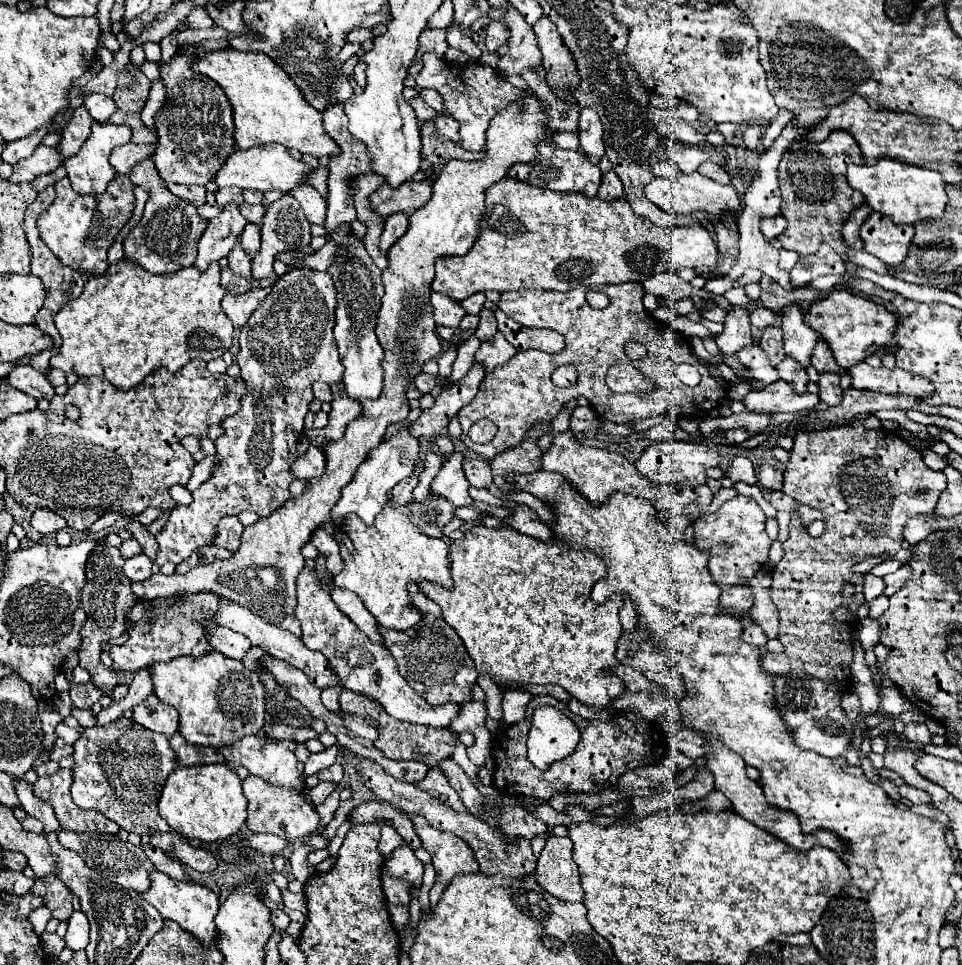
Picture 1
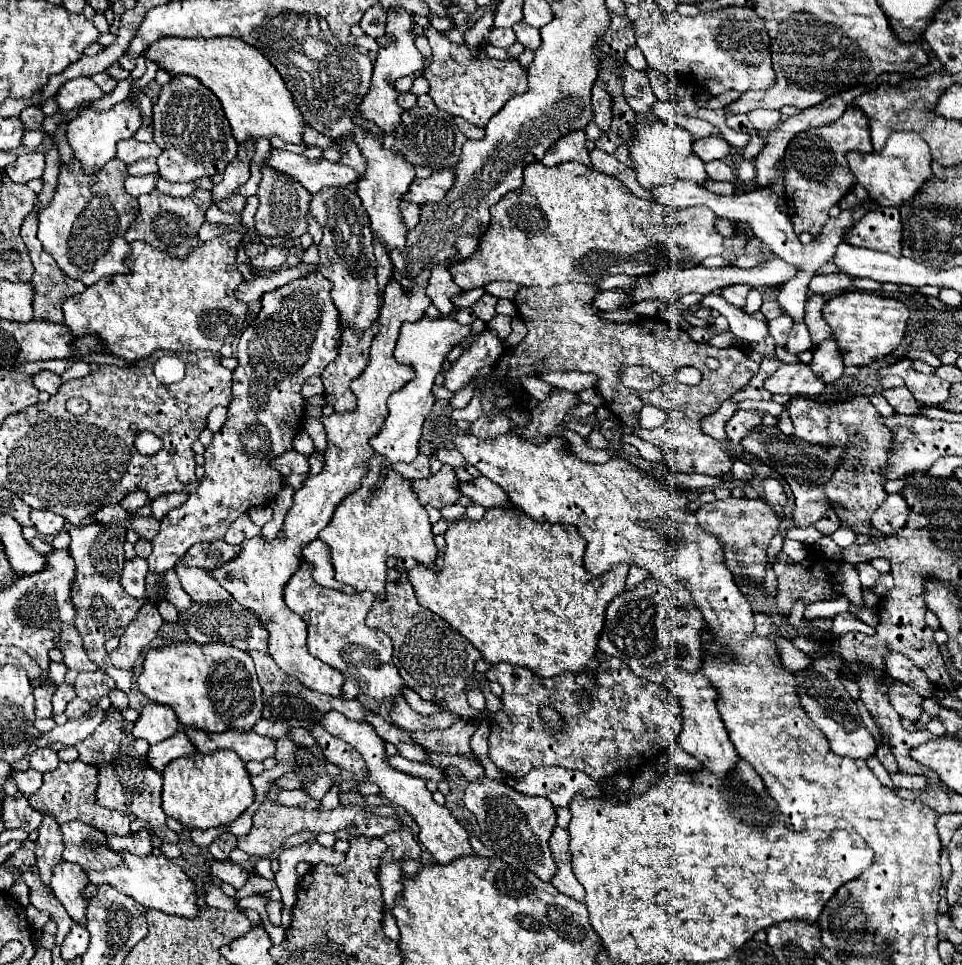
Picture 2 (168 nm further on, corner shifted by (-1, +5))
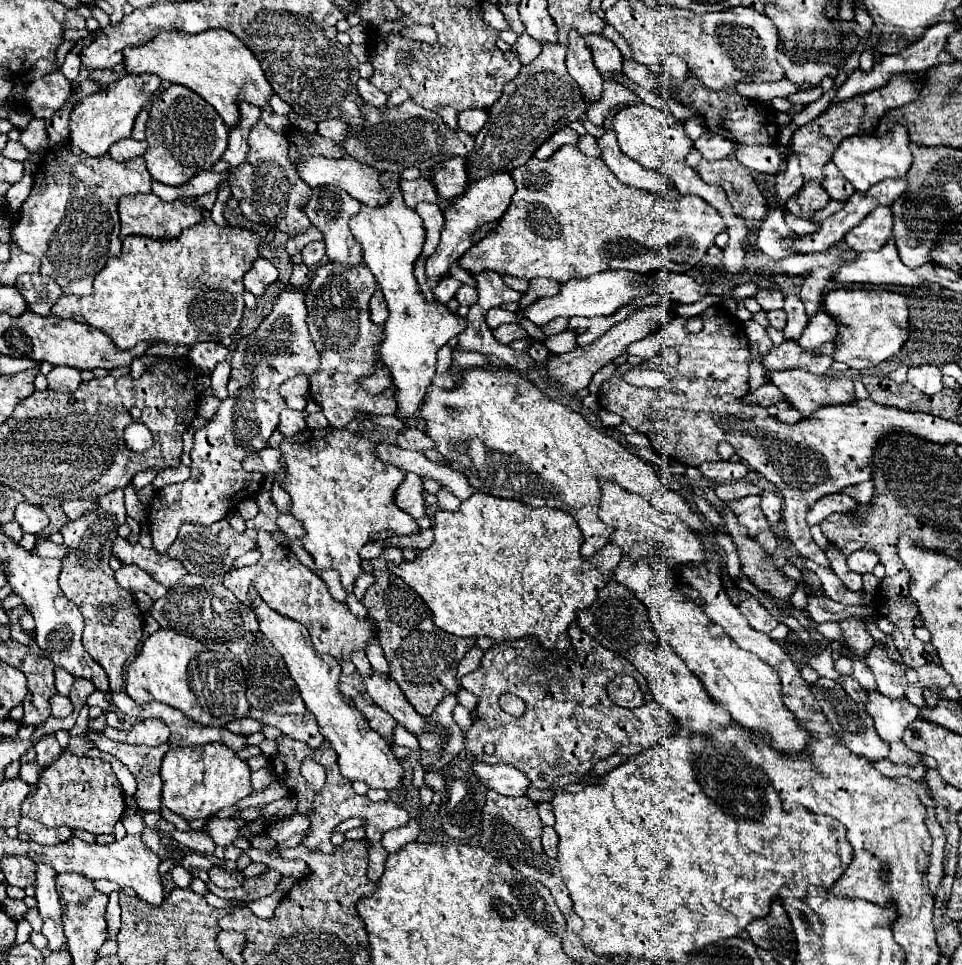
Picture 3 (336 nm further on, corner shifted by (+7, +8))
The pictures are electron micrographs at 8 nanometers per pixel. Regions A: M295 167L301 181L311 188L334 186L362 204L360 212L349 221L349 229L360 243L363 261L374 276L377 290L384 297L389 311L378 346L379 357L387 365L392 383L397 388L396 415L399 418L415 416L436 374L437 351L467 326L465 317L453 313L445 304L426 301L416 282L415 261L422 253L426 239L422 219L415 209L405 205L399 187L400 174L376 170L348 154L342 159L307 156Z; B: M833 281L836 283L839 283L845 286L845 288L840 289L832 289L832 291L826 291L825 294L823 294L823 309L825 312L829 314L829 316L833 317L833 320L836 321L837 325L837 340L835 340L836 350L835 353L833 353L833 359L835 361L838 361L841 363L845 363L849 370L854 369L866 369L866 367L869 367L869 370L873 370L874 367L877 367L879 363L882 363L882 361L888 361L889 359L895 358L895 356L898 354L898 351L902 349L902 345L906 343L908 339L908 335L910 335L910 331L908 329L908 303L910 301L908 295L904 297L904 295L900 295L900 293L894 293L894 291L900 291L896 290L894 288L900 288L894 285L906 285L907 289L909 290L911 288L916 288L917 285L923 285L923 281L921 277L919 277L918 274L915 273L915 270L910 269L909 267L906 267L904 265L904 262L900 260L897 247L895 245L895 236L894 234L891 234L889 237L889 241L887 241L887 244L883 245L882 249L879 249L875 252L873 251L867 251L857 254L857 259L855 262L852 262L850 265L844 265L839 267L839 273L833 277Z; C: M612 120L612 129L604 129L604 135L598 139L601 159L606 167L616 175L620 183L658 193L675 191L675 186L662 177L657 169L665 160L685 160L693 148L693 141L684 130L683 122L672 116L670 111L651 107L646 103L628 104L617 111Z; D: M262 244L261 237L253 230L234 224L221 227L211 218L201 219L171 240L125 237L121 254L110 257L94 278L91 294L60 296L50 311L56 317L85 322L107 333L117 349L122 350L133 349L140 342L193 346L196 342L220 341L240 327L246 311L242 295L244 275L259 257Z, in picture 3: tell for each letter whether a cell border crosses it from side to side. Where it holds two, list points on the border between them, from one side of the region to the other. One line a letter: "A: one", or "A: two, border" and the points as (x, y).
A: two, border (383, 171), (380, 179), (388, 192), (388, 200), (383, 204), (373, 207), (362, 204)
B: two, border (845, 287), (887, 286), (893, 288)
C: two, border (612, 129), (617, 145), (627, 156), (644, 167), (656, 170)
D: one

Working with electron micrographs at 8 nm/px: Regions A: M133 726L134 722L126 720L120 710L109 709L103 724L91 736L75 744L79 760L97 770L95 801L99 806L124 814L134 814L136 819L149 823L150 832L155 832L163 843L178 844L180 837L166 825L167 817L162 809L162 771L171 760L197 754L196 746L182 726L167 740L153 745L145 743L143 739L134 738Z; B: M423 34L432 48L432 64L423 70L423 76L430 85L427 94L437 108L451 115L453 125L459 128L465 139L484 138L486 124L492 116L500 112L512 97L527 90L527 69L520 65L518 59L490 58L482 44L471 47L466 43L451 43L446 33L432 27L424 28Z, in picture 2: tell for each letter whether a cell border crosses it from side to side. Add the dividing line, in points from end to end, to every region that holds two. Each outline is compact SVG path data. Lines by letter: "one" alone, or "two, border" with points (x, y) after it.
A: two, border (151, 745), (148, 748), (146, 760), (154, 768), (161, 771)
B: two, border (452, 118), (459, 116), (479, 127), (484, 127)

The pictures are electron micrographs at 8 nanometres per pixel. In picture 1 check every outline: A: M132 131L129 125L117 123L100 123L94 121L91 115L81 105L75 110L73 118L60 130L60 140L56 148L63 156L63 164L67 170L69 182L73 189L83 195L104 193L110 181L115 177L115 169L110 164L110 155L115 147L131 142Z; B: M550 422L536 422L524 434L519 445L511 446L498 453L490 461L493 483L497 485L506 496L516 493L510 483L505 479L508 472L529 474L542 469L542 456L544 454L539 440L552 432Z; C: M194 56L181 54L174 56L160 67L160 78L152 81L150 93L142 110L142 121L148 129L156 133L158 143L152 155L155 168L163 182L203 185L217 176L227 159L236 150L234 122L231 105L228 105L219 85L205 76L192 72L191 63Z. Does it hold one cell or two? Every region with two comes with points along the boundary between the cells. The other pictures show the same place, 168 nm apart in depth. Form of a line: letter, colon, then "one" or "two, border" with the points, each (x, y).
A: two, border (94, 121), (90, 127), (90, 132), (78, 150), (65, 159)
B: one
C: two, border (160, 77), (163, 81), (165, 99), (153, 115), (153, 127), (156, 132)

